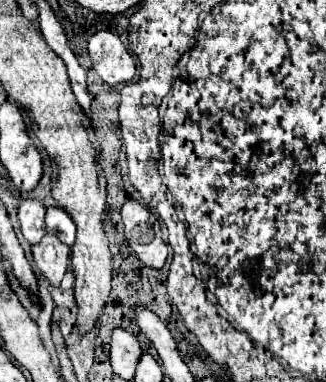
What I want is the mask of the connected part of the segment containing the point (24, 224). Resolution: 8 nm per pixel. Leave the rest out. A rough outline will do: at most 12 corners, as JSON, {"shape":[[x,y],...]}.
{"shape":[[24,200],[18,220],[24,238],[38,244],[46,234],[46,206]]}

